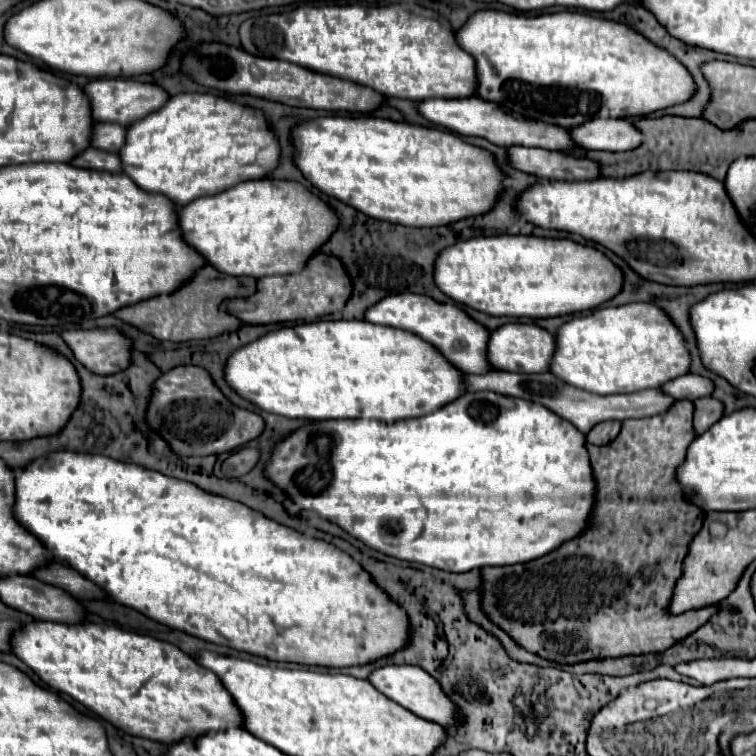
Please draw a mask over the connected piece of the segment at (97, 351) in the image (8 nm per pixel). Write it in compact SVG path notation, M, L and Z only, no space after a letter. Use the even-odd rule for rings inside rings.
M118 328L66 330L62 338L72 348L76 360L94 374L120 372L132 362L132 340Z

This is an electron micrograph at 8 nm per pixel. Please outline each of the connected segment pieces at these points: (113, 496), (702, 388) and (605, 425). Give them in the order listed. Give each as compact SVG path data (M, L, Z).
M58 452L49 454L32 464L26 466L26 470L16 472L16 504L14 504L14 516L16 520L32 532L46 548L50 548L60 562L66 562L74 570L78 570L82 576L104 588L116 602L130 606L144 616L166 624L174 630L182 630L190 636L202 638L212 644L228 646L240 652L248 652L254 656L262 656L268 660L278 660L278 662L296 662L304 666L326 666L326 668L350 668L350 666L362 666L376 662L384 656L390 656L404 648L408 644L408 616L402 614L402 606L396 604L374 580L372 576L346 552L338 550L336 546L300 534L284 524L278 524L264 514L200 490L198 486L184 482L184 480L172 480L168 476L162 476L160 472L140 468L136 464L124 464L116 460L108 460L104 456L84 456L84 454L74 454L74 452Z
M684 374L684 376L664 384L662 390L666 394L674 396L674 400L696 400L702 396L710 396L714 392L714 382L704 376Z
M610 420L610 422L600 422L596 424L588 434L586 434L586 440L590 444L596 444L596 446L604 446L604 444L610 444L618 432L622 428L622 422L618 420Z

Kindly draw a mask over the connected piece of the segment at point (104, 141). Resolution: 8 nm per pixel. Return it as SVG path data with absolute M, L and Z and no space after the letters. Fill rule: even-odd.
M98 122L94 126L92 134L92 146L108 152L120 152L120 148L126 142L126 128L120 124L110 124L110 122Z

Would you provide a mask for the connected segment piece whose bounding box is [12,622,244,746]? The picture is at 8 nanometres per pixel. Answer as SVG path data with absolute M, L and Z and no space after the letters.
M32 622L28 628L24 628L24 632L20 632L20 636L16 636L12 652L24 660L52 690L72 696L132 736L172 746L176 740L180 742L184 738L196 738L208 732L244 726L240 708L232 704L230 692L226 692L224 684L212 670L194 662L174 644L156 640L152 636L124 632L106 624L84 624L84 628L72 628L70 624Z

